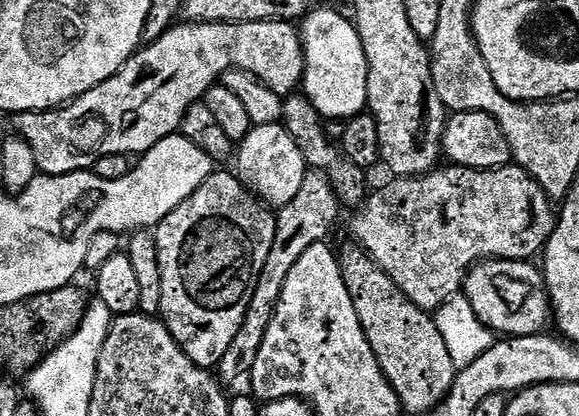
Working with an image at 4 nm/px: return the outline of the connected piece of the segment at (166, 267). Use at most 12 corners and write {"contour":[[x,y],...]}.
{"contour":[[214,172],[155,227],[160,321],[212,371],[276,217]]}

